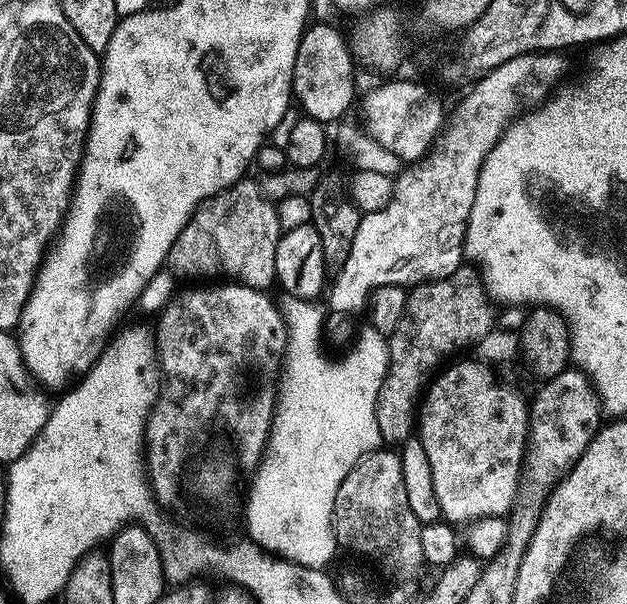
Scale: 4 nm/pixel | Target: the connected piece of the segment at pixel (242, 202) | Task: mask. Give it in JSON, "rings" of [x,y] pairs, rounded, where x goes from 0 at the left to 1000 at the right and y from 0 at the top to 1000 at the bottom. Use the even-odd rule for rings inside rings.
{"rings":[[[391,293],[314,343],[270,412],[265,442],[289,464],[352,462],[386,469],[391,475],[427,478],[440,469],[437,419],[443,419],[448,387],[442,338],[415,318],[400,293]]]}

